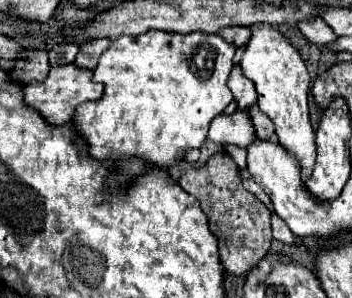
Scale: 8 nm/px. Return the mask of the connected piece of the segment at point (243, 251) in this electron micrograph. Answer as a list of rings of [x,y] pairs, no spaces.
[[[215,153],[205,167],[187,171],[179,179],[179,185],[199,201],[203,213],[207,215],[209,229],[219,241],[219,257],[225,271],[231,275],[249,273],[257,261],[267,255],[271,245],[271,213],[255,195],[243,187],[239,167],[229,157],[229,153]]]

